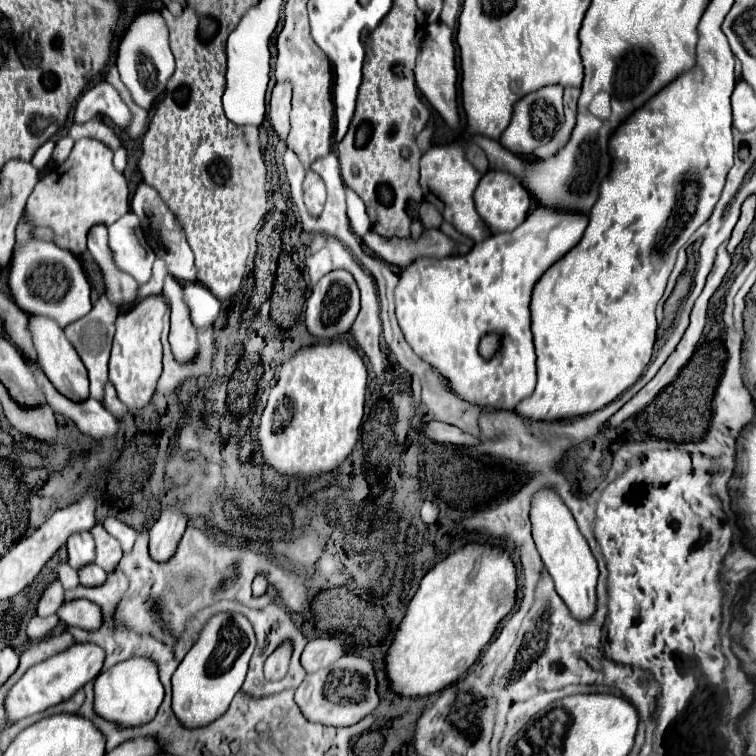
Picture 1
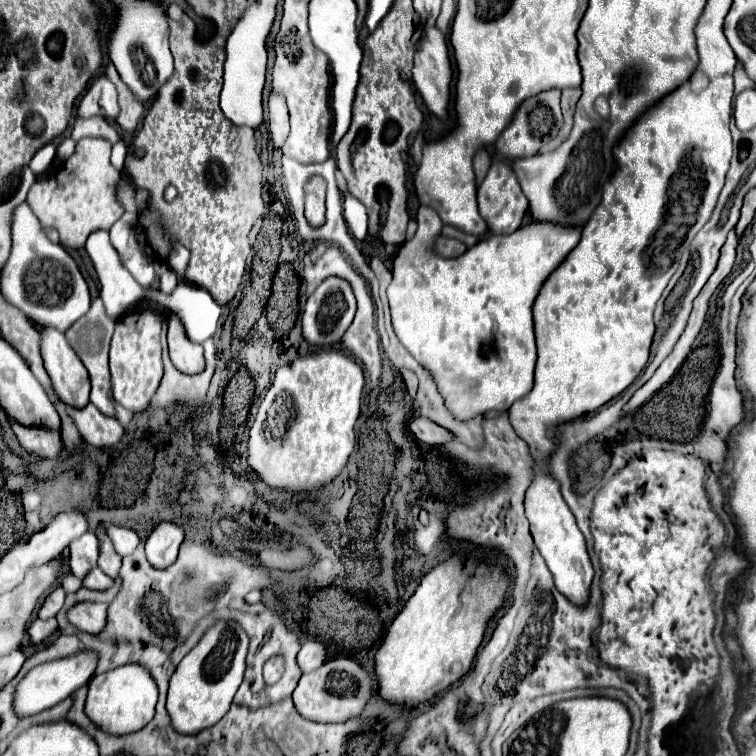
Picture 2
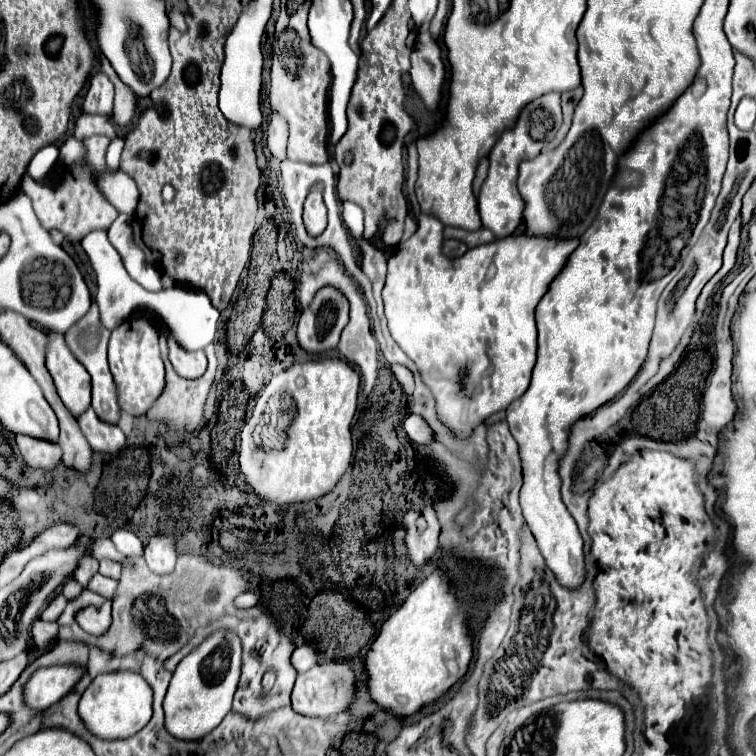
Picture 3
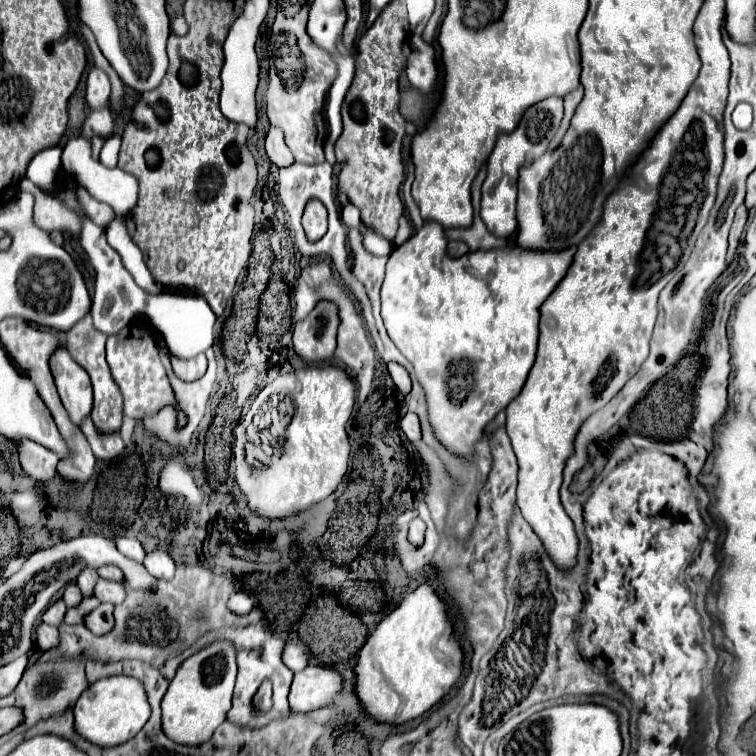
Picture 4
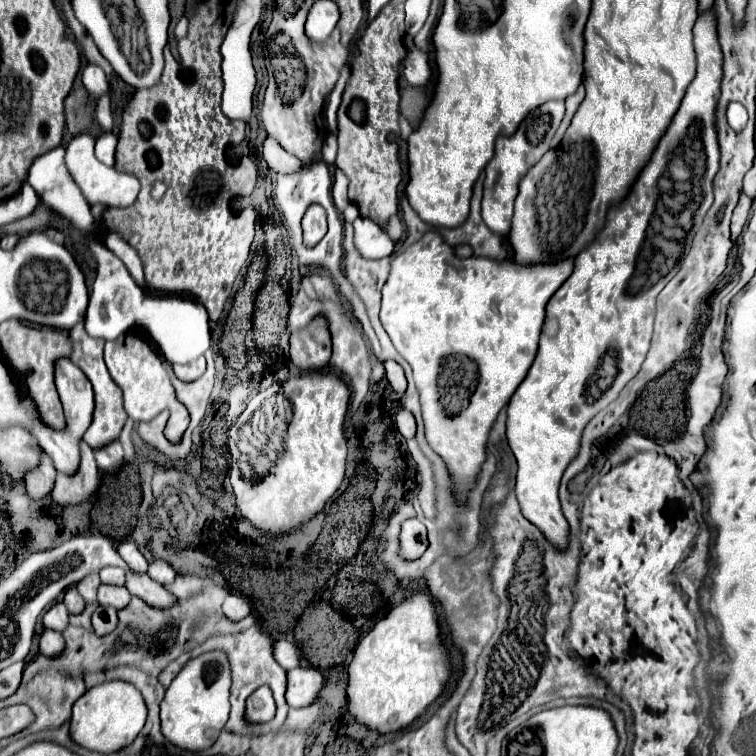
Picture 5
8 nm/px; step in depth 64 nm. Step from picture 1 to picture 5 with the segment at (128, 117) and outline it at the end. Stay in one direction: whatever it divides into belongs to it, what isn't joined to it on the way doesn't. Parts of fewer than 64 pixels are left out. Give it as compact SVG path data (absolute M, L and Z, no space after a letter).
M88 64L82 70L82 82L92 98L98 98L98 96L102 96L102 92L110 90L110 84L106 80L104 70L100 66L94 66L94 64Z

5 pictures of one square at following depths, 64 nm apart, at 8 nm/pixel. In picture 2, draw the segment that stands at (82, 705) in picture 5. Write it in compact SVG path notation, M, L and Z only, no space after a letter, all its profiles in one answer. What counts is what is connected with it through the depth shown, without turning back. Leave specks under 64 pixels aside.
M124 664L104 674L96 674L90 680L90 692L86 700L86 714L94 724L110 734L128 734L144 728L154 718L158 702L158 686L154 678L142 668L142 664Z

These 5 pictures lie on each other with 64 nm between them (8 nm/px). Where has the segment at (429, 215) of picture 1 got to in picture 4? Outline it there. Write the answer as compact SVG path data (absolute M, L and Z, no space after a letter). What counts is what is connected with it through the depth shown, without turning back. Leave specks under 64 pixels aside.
M426 220L412 238L394 248L382 286L382 318L388 336L412 362L416 378L426 390L428 414L438 440L454 454L468 456L486 424L522 392L536 358L540 306L564 278L576 248L538 252L518 244L506 244L504 248L476 250L464 258L450 258L446 244L444 228L438 222Z

